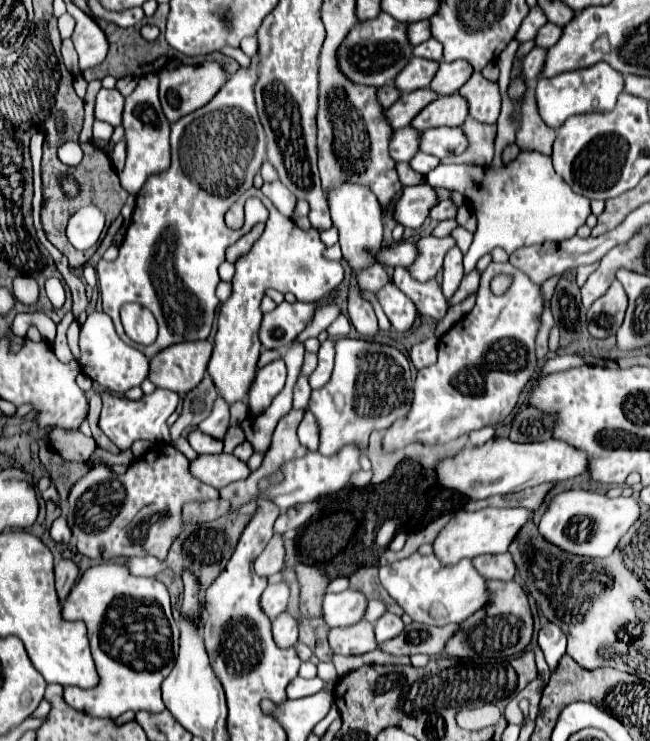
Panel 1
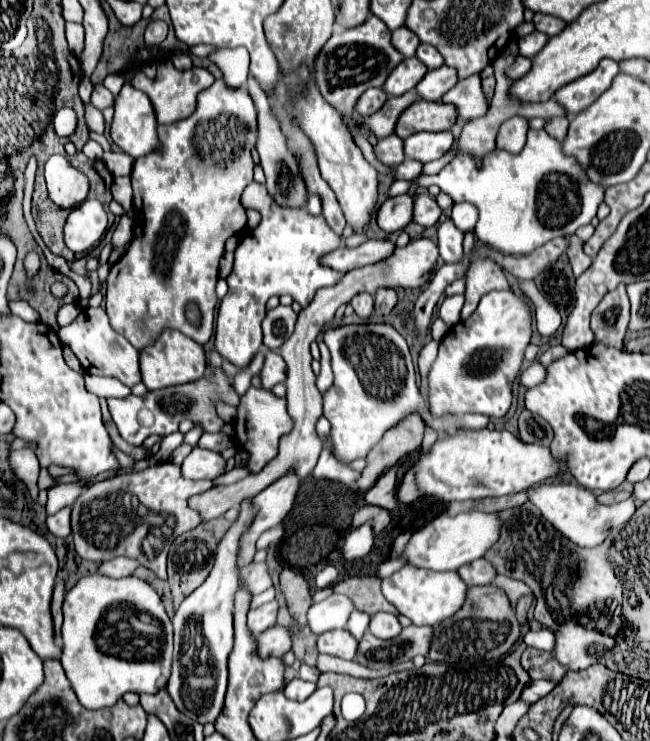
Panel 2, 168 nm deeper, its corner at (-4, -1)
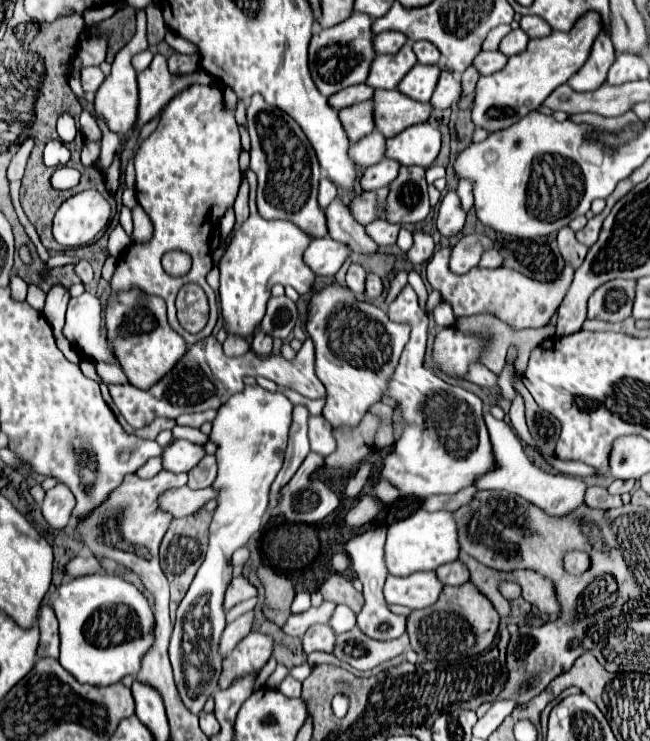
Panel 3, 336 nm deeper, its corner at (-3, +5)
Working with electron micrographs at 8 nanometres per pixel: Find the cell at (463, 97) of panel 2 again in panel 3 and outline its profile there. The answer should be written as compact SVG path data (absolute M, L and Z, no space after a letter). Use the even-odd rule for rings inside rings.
M447 70L441 72L439 76L439 84L435 88L435 96L431 98L433 108L437 110L447 110L451 106L455 106L459 100L463 98L463 88L461 82Z

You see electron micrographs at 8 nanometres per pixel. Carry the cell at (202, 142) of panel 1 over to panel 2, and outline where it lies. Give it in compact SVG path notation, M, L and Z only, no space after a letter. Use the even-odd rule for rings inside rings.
M216 80L208 90L200 92L198 94L198 100L196 100L196 110L184 118L184 120L178 120L174 124L166 124L166 126L158 126L158 148L152 152L152 154L146 154L144 158L138 158L134 162L134 168L132 168L132 188L134 188L134 238L132 238L132 246L128 248L128 252L116 262L112 264L110 268L110 274L108 274L108 282L106 282L106 314L110 318L110 326L122 334L134 348L144 348L148 344L154 342L154 338L164 330L164 328L174 328L174 330L180 330L182 334L186 334L188 338L192 338L194 342L198 344L206 344L214 332L214 308L216 308L216 280L218 280L218 262L224 254L224 242L242 232L246 228L246 212L240 204L240 196L244 192L244 188L252 182L252 168L254 168L254 162L252 162L252 156L250 156L250 148L256 144L256 106L250 98L250 94L242 88L238 90L230 90L224 86L222 80ZM188 302L196 302L200 306L200 312L202 312L202 326L194 328L192 324L186 322L184 318L184 308Z

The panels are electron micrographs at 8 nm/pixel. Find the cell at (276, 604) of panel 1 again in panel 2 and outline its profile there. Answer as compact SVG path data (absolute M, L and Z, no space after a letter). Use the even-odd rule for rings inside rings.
M274 600L256 608L256 610L250 610L248 612L248 630L252 634L262 634L266 628L274 626L276 610L278 610L278 604Z

